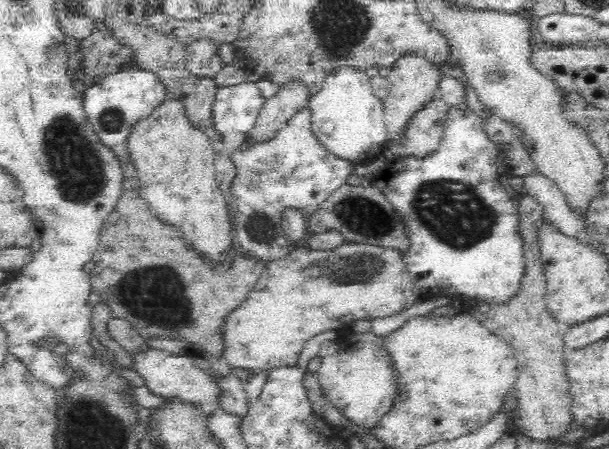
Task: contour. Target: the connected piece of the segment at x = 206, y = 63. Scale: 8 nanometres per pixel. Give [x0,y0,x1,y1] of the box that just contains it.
[186,40,223,78]

